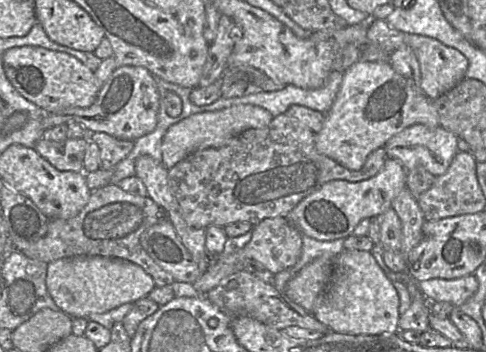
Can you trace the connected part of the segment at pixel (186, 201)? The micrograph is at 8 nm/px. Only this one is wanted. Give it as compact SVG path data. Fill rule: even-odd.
M281 114L264 128L248 129L218 148L196 151L168 171L168 181L184 220L194 228L225 227L236 222L252 225L273 217L286 217L304 198L331 180L359 182L375 176L389 158L385 149L374 150L359 170L349 170L318 152L316 134L297 119Z

